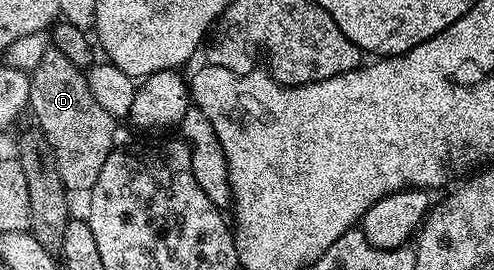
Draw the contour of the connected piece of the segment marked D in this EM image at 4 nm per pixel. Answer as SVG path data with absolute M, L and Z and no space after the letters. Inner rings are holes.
M51 46L44 52L41 63L30 72L28 107L30 114L36 118L35 126L43 131L54 153L65 188L72 193L91 192L92 186L98 181L102 165L106 165L106 157L110 157L117 142L118 123L110 113L106 113L106 109L102 109L102 105L98 105L98 101L94 101L94 93L90 93L85 72L78 69L61 50Z

